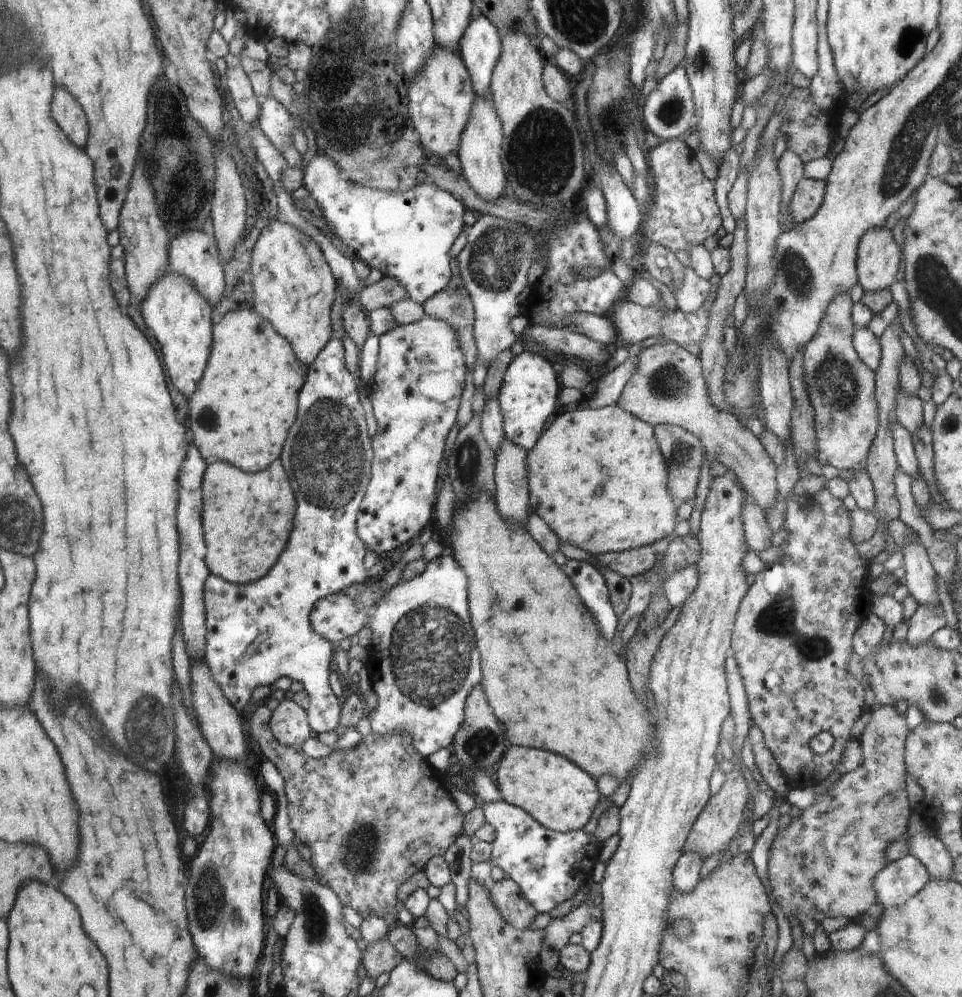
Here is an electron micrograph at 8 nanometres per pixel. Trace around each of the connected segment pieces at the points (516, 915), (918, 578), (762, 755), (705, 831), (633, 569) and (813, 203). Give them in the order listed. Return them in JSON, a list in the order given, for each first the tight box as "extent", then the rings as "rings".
[{"extent":[489,877,538,930],"rings":[[[510,877],[501,881],[489,881],[491,898],[503,918],[518,930],[527,929],[538,914],[533,903],[521,893],[521,887]]]},{"extent":[900,532,940,607],"rings":[[[914,532],[900,547],[903,554],[903,568],[905,570],[908,592],[919,605],[937,607],[940,605],[936,586],[936,573],[927,555],[923,542]]]},{"extent":[748,716,790,801],"rings":[[[751,716],[752,724],[748,733],[752,744],[753,759],[755,765],[760,769],[761,775],[768,783],[770,788],[769,793],[772,797],[780,797],[786,801],[786,796],[790,792],[787,779],[788,772],[784,767],[779,767],[779,764],[774,760],[772,753],[766,748],[763,732],[760,727],[754,722]]]},{"extent":[683,767,751,860],"rings":[[[738,767],[726,775],[726,780],[720,790],[713,796],[706,808],[698,815],[696,824],[692,825],[687,839],[683,844],[683,852],[697,852],[703,856],[703,860],[716,852],[724,852],[728,842],[736,836],[742,826],[745,807],[751,798],[748,783],[744,779]]]},{"extent":[596,545,656,579],"rings":[[[649,545],[640,549],[599,554],[596,558],[606,568],[627,579],[649,572],[656,561],[655,552]]]},{"extent":[789,179,826,224],"rings":[[[820,179],[800,180],[789,204],[790,218],[794,224],[816,216],[824,204],[825,189],[826,182]]]}]

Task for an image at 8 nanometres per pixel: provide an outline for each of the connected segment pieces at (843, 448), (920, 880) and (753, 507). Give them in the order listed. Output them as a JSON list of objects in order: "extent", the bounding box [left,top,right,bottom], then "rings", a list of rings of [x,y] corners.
[{"extent":[803,291,880,471],"rings":[[[846,291],[837,294],[828,309],[814,336],[803,346],[804,380],[809,392],[810,402],[815,410],[816,451],[822,462],[834,468],[862,471],[868,460],[869,450],[876,440],[880,428],[880,418],[876,397],[876,372],[862,362],[853,346],[853,332],[856,328],[853,317],[853,299]]]},{"extent":[873,856,931,907],"rings":[[[904,856],[890,861],[873,881],[877,903],[884,907],[901,907],[917,892],[920,892],[931,876],[921,867],[914,856]]]},{"extent":[741,494,774,554],"rings":[[[746,494],[741,517],[744,522],[747,546],[759,554],[771,544],[771,538],[774,534],[766,521],[765,511],[758,506],[753,496]]]}]

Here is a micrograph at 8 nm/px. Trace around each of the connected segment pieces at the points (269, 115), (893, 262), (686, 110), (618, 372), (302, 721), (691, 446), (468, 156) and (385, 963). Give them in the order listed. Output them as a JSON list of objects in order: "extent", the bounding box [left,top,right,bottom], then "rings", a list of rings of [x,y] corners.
[{"extent":[258,96,302,165],"rings":[[[272,96],[260,100],[260,104],[258,128],[283,154],[288,165],[302,161],[301,153],[292,142],[292,130],[295,128],[292,115]]]},{"extent":[857,227,900,292],"rings":[[[874,227],[857,248],[858,284],[864,292],[890,288],[900,270],[900,248],[888,227]]]},{"extent":[641,66,695,140],"rings":[[[682,66],[676,67],[657,84],[656,88],[645,98],[641,110],[645,130],[652,132],[656,138],[670,140],[677,139],[681,134],[684,135],[686,129],[692,125],[695,106],[693,92],[686,71]]]},{"extent":[588,358,637,409],"rings":[[[637,358],[626,359],[617,368],[606,373],[606,376],[596,384],[596,394],[588,400],[589,407],[601,409],[613,404],[617,404],[621,397],[623,388],[637,367]]]},{"extent":[272,699,310,748],"rings":[[[284,699],[272,712],[272,731],[278,742],[300,748],[310,738],[309,718],[297,702]]]},{"extent":[656,424,704,505],"rings":[[[661,424],[656,428],[658,442],[662,442],[662,454],[670,458],[674,466],[674,496],[680,505],[694,499],[698,476],[704,460],[704,446],[698,437],[678,425]]]},{"extent":[457,93,507,199],"rings":[[[476,93],[457,155],[463,177],[485,199],[495,199],[504,194],[504,190],[507,189],[504,187],[504,179],[506,179],[504,164],[500,164],[500,144],[504,144],[504,124],[500,124],[498,120],[493,99]]]},{"extent":[362,938,404,978],"rings":[[[381,938],[367,945],[362,963],[368,975],[377,978],[383,972],[389,973],[404,960],[394,945],[387,939]]]}]

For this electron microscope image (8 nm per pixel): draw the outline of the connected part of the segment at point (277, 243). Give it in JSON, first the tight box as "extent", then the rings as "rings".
{"extent":[251,220,336,366],"rings":[[[273,220],[262,229],[251,254],[251,287],[254,293],[253,306],[260,312],[262,318],[269,319],[279,335],[282,335],[292,345],[297,357],[310,366],[316,360],[318,353],[329,344],[332,338],[332,318],[330,308],[336,296],[336,280],[330,272],[325,256],[322,256],[316,241],[312,241],[298,227],[290,223]]]}

